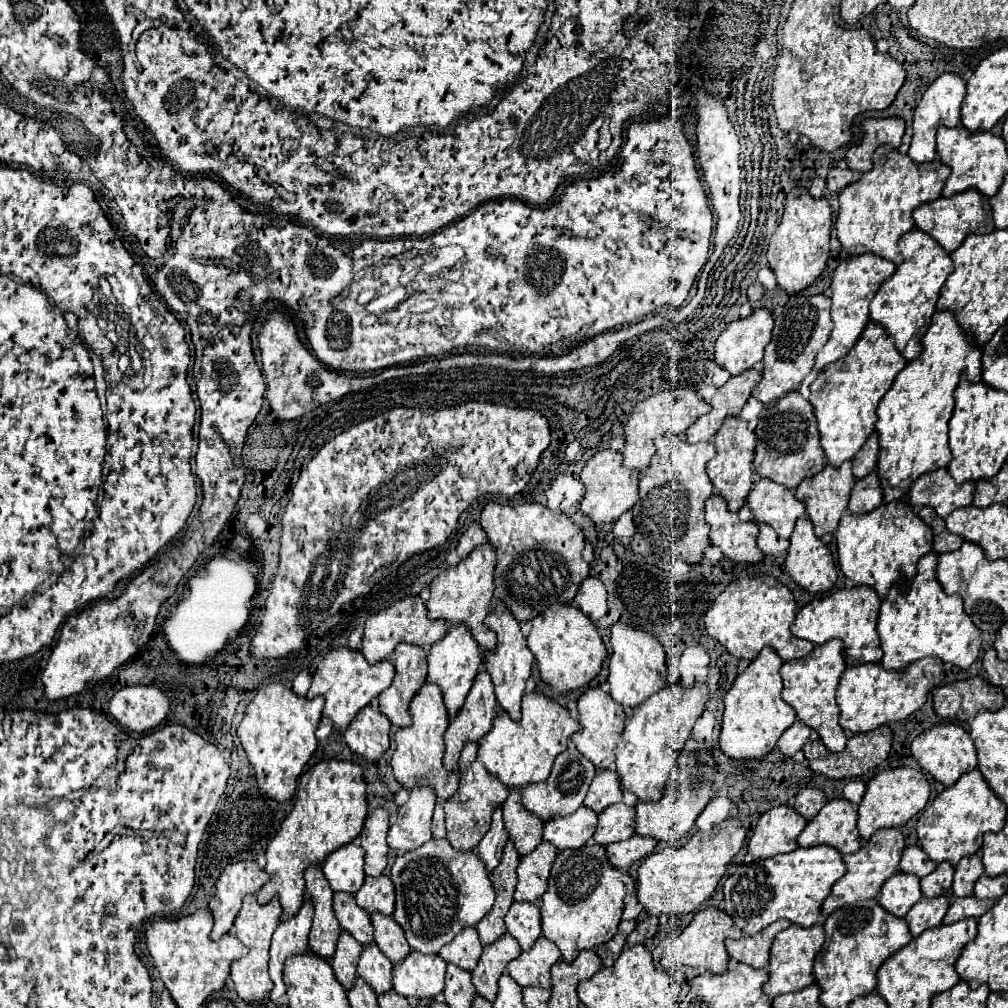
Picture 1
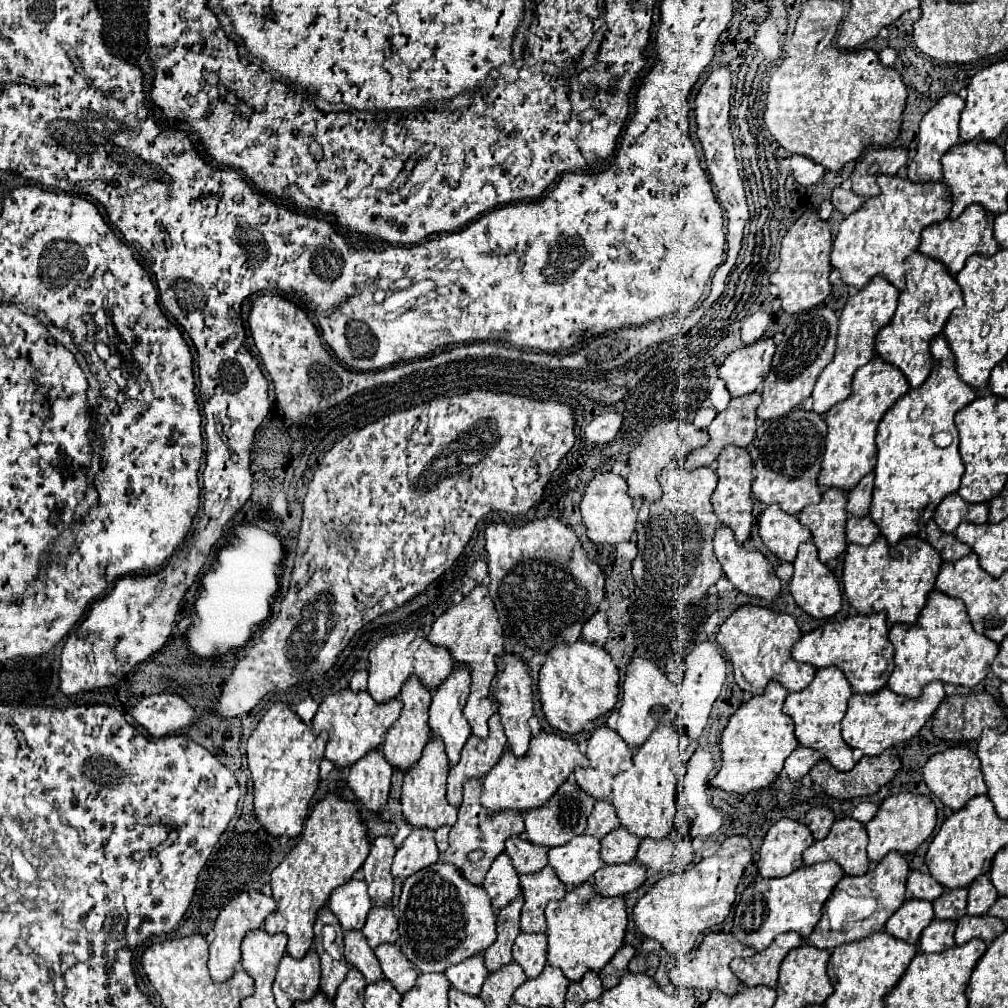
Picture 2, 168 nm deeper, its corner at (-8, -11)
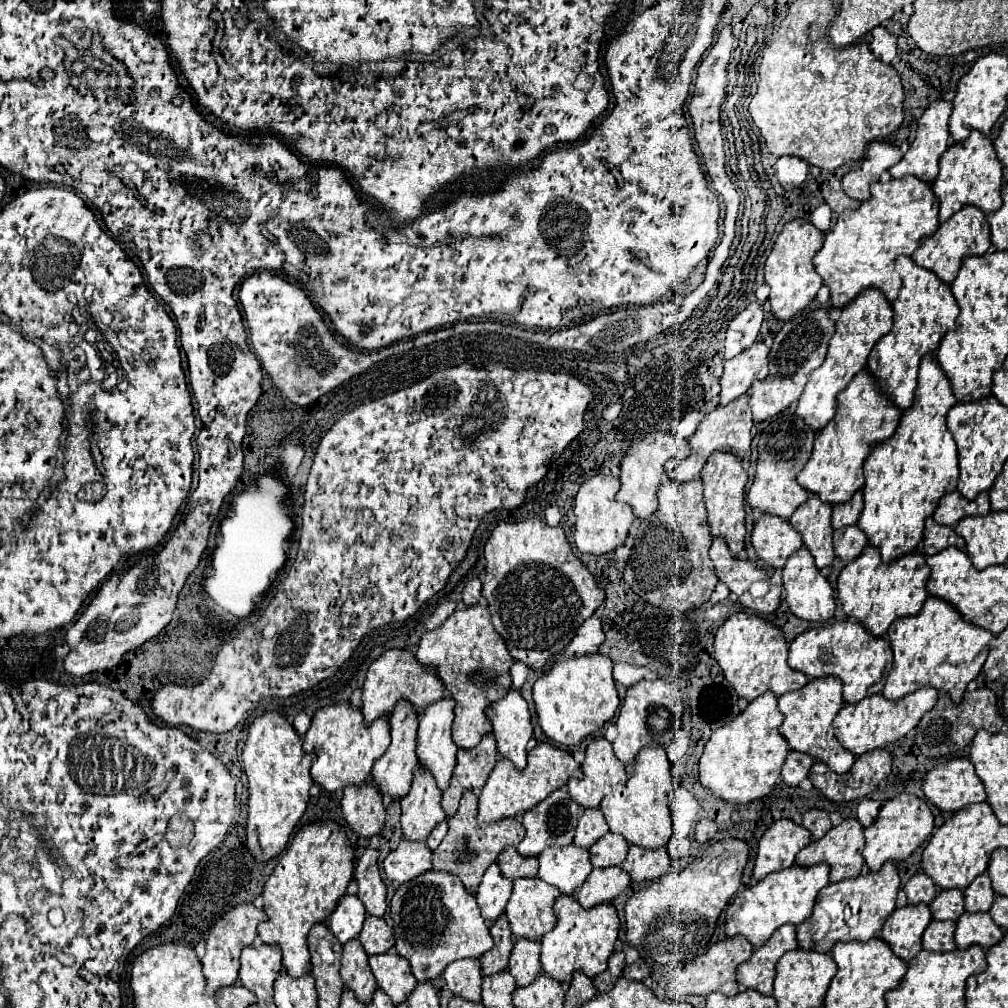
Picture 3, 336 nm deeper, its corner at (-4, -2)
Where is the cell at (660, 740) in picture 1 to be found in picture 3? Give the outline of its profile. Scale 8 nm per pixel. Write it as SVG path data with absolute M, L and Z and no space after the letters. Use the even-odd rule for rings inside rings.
M648 745L638 753L632 777L626 781L624 789L608 793L600 803L600 811L604 813L610 831L624 835L628 843L648 849L662 847L670 841L674 833L674 823L670 815L670 799L674 797L674 791L676 785L672 779L672 763L664 745Z

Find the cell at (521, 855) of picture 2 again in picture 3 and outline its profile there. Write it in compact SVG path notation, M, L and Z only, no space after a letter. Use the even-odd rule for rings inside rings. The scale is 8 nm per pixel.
M516 847L502 849L498 855L498 865L502 875L512 881L518 877L534 877L538 873L538 857L522 857Z

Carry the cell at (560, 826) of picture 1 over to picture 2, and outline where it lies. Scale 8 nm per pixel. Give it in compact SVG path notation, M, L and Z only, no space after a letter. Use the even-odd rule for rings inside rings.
M582 834L566 846L548 850L548 866L554 868L556 876L564 886L576 888L584 884L590 876L594 876L594 872L602 866L598 852L600 840Z

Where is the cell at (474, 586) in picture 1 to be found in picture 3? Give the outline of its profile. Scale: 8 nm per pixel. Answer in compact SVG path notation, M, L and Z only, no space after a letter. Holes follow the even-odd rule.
M472 605L456 609L440 627L426 631L420 639L416 657L424 665L434 665L446 691L456 699L456 719L452 737L458 747L472 749L480 743L482 735L492 731L490 719L486 717L488 703L496 701L510 687L510 657L504 639L490 625L490 611L484 605Z

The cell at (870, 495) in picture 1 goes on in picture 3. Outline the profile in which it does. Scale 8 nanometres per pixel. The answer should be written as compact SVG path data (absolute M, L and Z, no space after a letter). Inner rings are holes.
M856 525L834 531L834 551L840 559L850 561L858 557L866 545L868 545L868 539Z

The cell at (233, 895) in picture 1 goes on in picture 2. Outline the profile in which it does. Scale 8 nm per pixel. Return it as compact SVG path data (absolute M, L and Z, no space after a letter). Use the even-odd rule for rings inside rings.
M242 892L236 898L232 898L232 902L228 906L224 906L214 922L214 942L210 946L210 960L208 960L208 968L210 968L210 976L214 982L226 982L234 976L238 964L240 964L240 944L244 940L244 936L252 930L258 930L262 926L262 922L266 920L268 914L272 914L276 910L274 898L272 896L264 896L262 892Z

